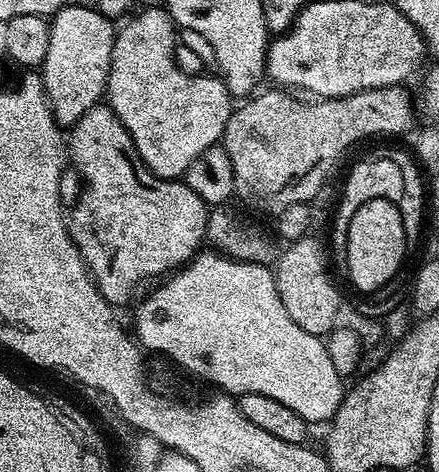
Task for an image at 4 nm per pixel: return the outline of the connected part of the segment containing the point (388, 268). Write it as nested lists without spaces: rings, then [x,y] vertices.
[[[385,199],[363,203],[354,213],[346,237],[345,264],[349,281],[360,291],[380,291],[399,273],[408,254],[402,215],[397,204]]]

